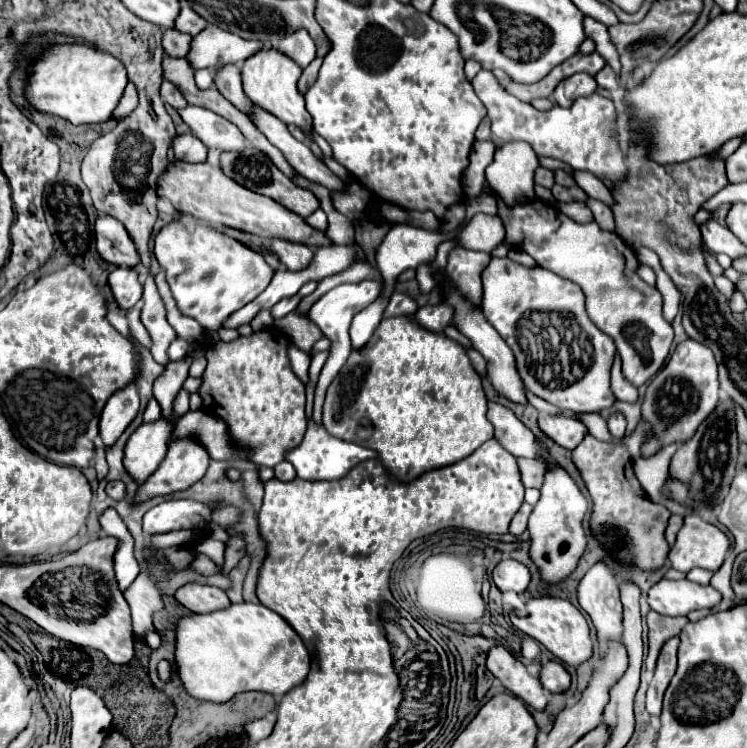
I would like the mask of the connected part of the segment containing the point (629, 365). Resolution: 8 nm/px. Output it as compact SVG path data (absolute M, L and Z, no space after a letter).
M498 201L498 215L504 219L508 247L526 251L540 267L580 285L586 295L586 311L594 325L610 335L622 359L622 373L634 385L644 385L664 365L674 339L672 325L662 317L662 295L644 283L636 267L640 261L632 247L618 235L598 227L598 223L574 223L562 211L544 201L530 201L508 209Z

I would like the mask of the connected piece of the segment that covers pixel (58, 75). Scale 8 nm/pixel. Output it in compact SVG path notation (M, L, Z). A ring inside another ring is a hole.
M44 43L42 51L26 69L24 97L38 113L62 117L72 125L104 123L116 109L126 83L124 65L110 53L84 43Z

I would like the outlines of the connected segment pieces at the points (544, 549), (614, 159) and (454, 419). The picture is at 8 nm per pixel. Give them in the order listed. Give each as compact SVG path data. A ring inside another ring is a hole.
M556 463L546 473L540 493L542 493L540 501L534 505L534 511L528 521L530 559L538 567L544 583L558 585L576 571L578 561L580 561L582 553L586 551L588 539L586 539L586 531L584 531L582 523L588 513L588 501L586 501L586 497L582 497L580 489L572 481L572 477Z
M480 71L472 79L472 87L478 99L488 109L494 141L526 141L540 157L560 159L574 169L590 171L596 177L606 177L608 181L620 181L626 177L624 155L618 147L618 113L610 99L592 93L588 97L576 99L568 109L554 105L548 111L538 111L530 103L524 103L510 95L506 89L502 89L490 71Z
M390 317L390 319L384 319L378 329L374 331L372 339L358 351L352 351L348 361L346 361L346 369L342 367L338 377L332 381L332 385L328 387L328 393L326 393L326 403L324 403L324 427L330 435L336 435L340 439L348 439L348 441L354 441L358 445L364 445L364 447L370 447L374 451L378 451L378 459L384 463L384 467L400 481L412 481L416 479L418 475L426 473L428 469L436 469L436 467L446 467L446 465L452 465L468 455L472 455L482 443L486 443L488 439L494 437L494 427L492 423L486 419L486 411L488 411L488 399L482 391L482 379L480 375L474 371L472 367L472 361L466 353L466 349L448 339L446 335L442 333L434 333L434 331L428 331L426 327L420 327L420 323L414 319L414 317Z

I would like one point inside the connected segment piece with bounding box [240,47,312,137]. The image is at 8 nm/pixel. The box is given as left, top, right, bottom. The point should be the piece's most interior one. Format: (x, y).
(269, 78)

